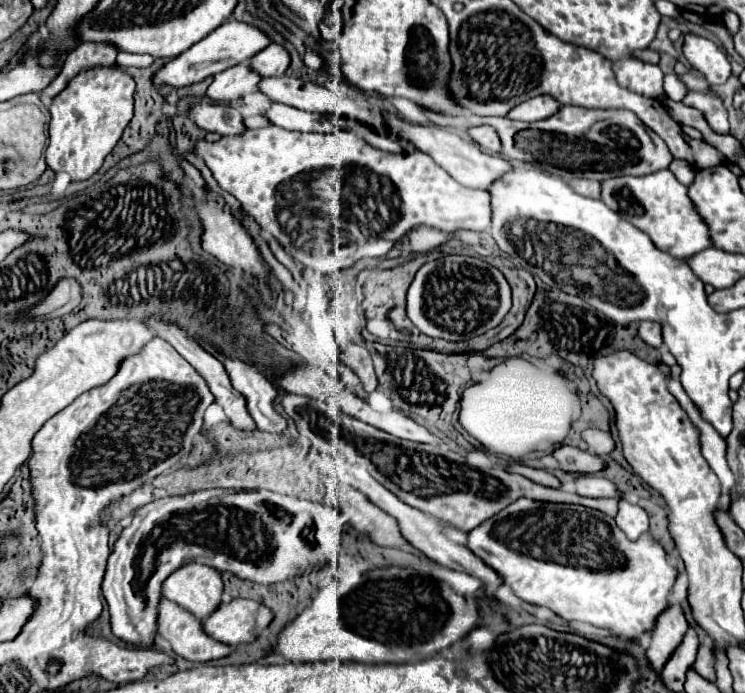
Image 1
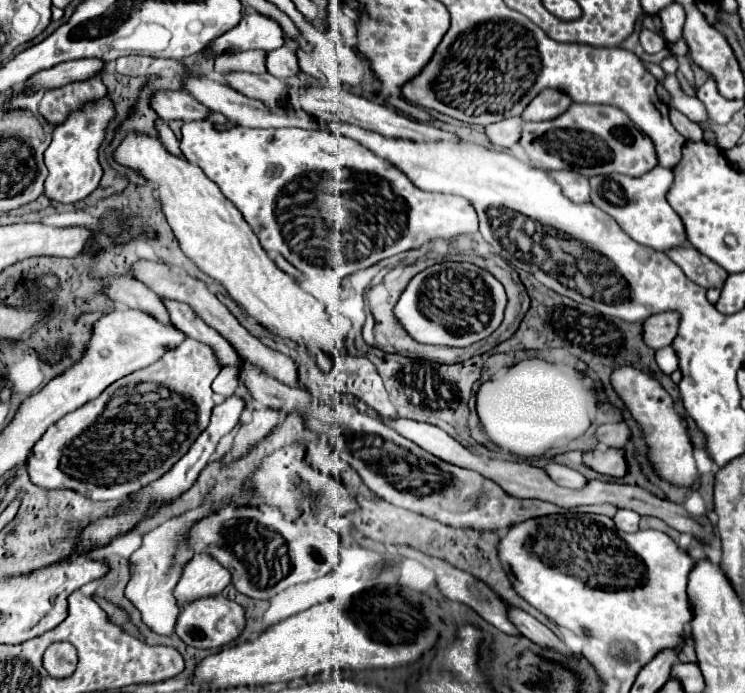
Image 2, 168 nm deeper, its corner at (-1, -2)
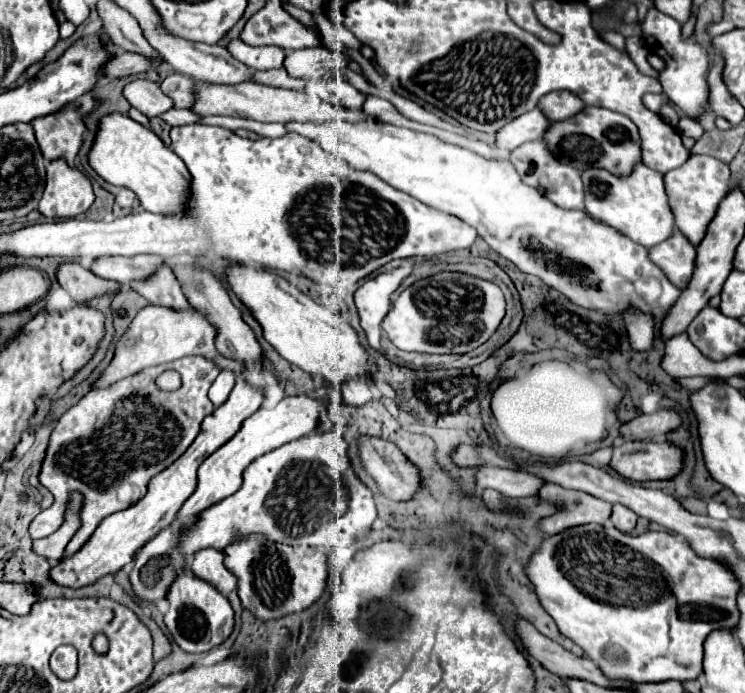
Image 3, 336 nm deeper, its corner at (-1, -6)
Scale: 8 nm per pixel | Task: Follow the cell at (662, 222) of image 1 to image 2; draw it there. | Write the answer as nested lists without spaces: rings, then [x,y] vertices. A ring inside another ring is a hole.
[[[654,167],[642,177],[626,177],[626,175],[596,175],[590,177],[590,201],[600,207],[604,213],[612,215],[616,223],[622,227],[626,235],[630,235],[636,243],[652,247],[656,251],[668,251],[680,245],[688,245],[684,223],[672,211],[666,201],[666,193],[672,185],[672,171],[664,167]]]

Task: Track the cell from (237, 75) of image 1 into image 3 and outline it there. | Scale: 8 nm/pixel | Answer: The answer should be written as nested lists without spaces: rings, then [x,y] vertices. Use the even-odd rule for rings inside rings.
[[[234,39],[228,45],[228,51],[236,61],[244,63],[246,67],[250,67],[254,71],[280,69],[284,55],[286,55],[284,49],[280,49],[280,47],[248,47],[240,39]]]

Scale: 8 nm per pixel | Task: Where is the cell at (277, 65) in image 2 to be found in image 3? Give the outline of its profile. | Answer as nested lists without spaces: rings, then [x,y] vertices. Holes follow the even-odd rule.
[[[326,47],[286,51],[284,69],[296,79],[314,79],[334,69],[334,55]]]

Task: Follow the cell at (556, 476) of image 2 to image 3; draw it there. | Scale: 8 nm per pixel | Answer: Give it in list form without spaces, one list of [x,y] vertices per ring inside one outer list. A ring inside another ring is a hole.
[[[482,467],[476,473],[476,485],[480,489],[496,489],[504,497],[522,499],[534,497],[546,481],[528,471],[512,471],[504,467]]]

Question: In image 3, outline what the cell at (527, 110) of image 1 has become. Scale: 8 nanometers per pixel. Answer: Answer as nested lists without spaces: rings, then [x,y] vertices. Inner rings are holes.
[[[558,91],[558,93],[548,93],[538,101],[538,109],[544,111],[544,117],[548,121],[564,121],[578,111],[584,109],[584,103],[580,97],[572,95],[570,91]]]

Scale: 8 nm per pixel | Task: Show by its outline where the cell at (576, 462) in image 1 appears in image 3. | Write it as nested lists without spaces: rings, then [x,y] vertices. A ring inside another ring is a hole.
[[[624,441],[614,447],[610,467],[628,481],[670,479],[682,467],[682,451],[672,443]]]

